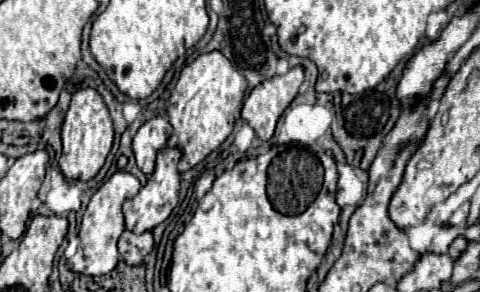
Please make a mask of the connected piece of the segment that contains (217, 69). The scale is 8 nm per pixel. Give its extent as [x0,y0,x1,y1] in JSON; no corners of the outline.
[167,51,245,171]

